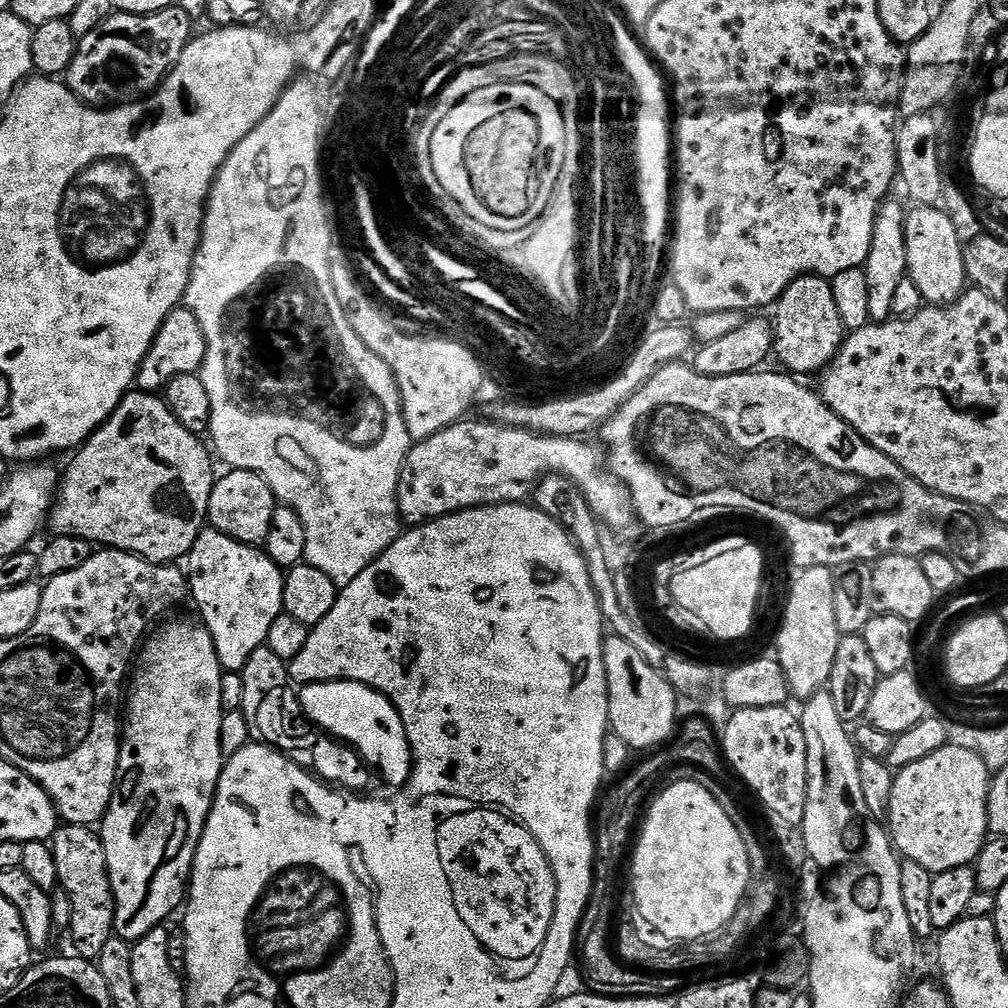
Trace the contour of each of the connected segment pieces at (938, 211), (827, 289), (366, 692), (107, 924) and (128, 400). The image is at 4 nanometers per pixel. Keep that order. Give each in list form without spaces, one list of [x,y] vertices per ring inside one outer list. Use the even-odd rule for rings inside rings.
[[[916,206],[905,215],[907,279],[922,290],[922,298],[929,305],[954,304],[966,291],[966,266],[964,265],[964,245],[940,206]]]
[[[799,276],[776,299],[774,311],[776,313],[770,316],[770,323],[775,359],[780,359],[789,373],[800,378],[811,372],[823,373],[839,354],[846,335],[842,318],[838,318],[838,306],[834,306],[831,283],[822,276]]]
[[[349,680],[310,683],[299,689],[299,702],[321,733],[356,740],[356,744],[368,752],[368,760],[380,764],[380,768],[388,772],[388,780],[400,784],[400,780],[408,776],[408,744],[404,744],[404,728],[400,728],[400,720],[396,720],[396,712],[392,712],[394,704],[380,691]]]
[[[82,824],[57,827],[51,841],[54,863],[58,865],[59,887],[66,890],[72,907],[72,944],[81,960],[99,961],[102,948],[114,934],[116,927],[116,899],[106,866],[106,850],[99,835]]]
[[[139,390],[129,392],[111,418],[80,445],[72,458],[68,469],[63,469],[50,513],[50,528],[52,524],[51,531],[55,535],[82,538],[94,546],[117,548],[141,556],[151,564],[175,565],[187,557],[208,519],[214,456],[201,437],[186,430],[186,426],[174,418],[159,395]]]

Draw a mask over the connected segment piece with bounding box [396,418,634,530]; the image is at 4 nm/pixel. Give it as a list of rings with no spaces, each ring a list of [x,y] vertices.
[[[465,418],[451,424],[446,430],[442,430],[438,434],[434,434],[425,440],[415,441],[412,449],[408,451],[406,462],[402,466],[402,474],[400,475],[400,485],[396,491],[396,499],[400,502],[400,518],[405,525],[415,526],[423,524],[429,520],[437,520],[443,516],[448,516],[452,512],[463,512],[466,508],[483,508],[486,504],[518,504],[527,501],[529,497],[536,491],[536,484],[543,476],[555,474],[558,476],[568,476],[577,486],[584,492],[585,498],[589,502],[593,513],[596,515],[601,525],[610,529],[626,530],[631,524],[634,524],[634,513],[632,511],[632,497],[629,496],[627,488],[612,475],[611,471],[606,467],[606,456],[599,447],[595,448],[589,441],[584,438],[573,438],[570,436],[541,436],[538,432],[532,432],[528,428],[513,428],[510,424],[502,424],[499,422],[491,422],[492,424],[483,424],[480,420],[472,420],[473,418]]]

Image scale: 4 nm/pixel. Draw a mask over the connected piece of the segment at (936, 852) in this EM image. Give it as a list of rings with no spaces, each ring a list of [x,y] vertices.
[[[947,744],[942,750],[934,750],[930,758],[914,762],[895,773],[890,806],[886,819],[890,839],[899,855],[906,860],[926,866],[933,874],[954,870],[958,866],[969,866],[989,839],[988,830],[988,786],[990,773],[986,762],[974,750],[962,750],[962,746]]]

